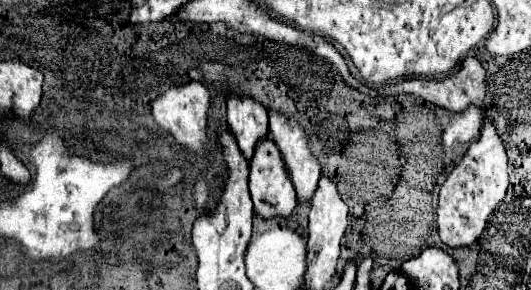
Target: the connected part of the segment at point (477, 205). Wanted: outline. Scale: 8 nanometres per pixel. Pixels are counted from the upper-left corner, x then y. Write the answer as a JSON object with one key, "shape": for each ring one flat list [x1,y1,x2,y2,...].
{"shape":[[485,115,479,139,469,145,461,163,451,171,451,175,441,185,437,207,437,231,441,241,452,248,471,245,483,233,489,215,503,201,507,185,509,185,507,147,501,135,497,133,493,119]]}

